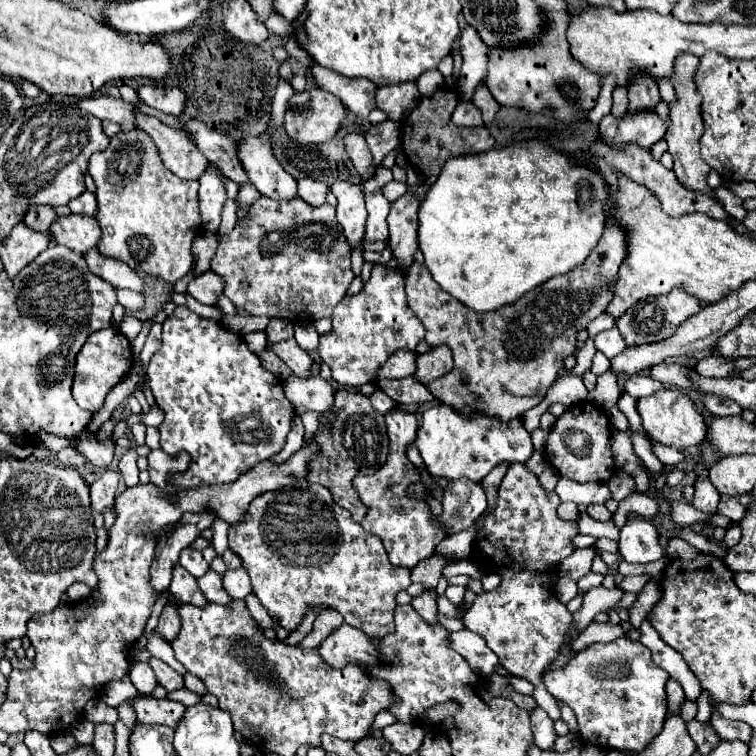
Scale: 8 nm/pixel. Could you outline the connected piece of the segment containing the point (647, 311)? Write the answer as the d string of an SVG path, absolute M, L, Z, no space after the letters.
M674 288L668 294L662 296L646 296L642 300L638 300L618 322L618 330L620 334L626 338L626 344L648 344L652 340L666 340L668 336L672 336L678 326L688 320L690 316L698 314L704 306L708 306L702 300L696 300L692 294L688 294L684 288Z

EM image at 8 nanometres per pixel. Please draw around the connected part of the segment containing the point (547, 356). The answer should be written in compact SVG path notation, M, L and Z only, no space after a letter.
M610 224L584 264L562 276L550 278L526 292L514 304L484 314L468 312L464 304L452 300L446 292L440 292L440 288L432 284L428 268L414 262L406 272L408 306L424 324L426 342L430 346L446 344L454 352L452 372L426 388L440 402L462 414L478 412L504 422L520 418L526 410L538 406L558 372L564 368L562 360L574 354L576 334L596 316L604 314L604 308L612 298L608 284L616 278L624 252L624 230Z

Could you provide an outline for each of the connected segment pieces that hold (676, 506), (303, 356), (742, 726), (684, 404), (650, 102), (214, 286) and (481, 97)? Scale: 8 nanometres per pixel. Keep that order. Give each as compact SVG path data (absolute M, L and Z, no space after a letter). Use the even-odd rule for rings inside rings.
M670 500L670 506L672 506L672 520L678 526L684 527L688 527L702 520L707 520L718 513L717 510L710 514L698 512L692 504L686 504L686 502L680 502L680 500Z
M294 338L290 340L282 340L282 342L276 342L276 344L268 344L268 348L286 362L286 366L300 378L306 378L308 372L310 372L310 366L312 366L312 358L306 350L302 350Z
M712 710L712 728L724 740L748 740L750 742L752 728L746 722L722 718L718 710Z
M664 388L656 394L638 398L636 410L638 410L642 424L648 430L648 434L660 444L666 444L666 446L680 450L680 448L686 448L686 446L702 444L704 438L706 438L706 424L704 424L702 412L698 412L694 402L682 390Z
M640 76L640 80L632 80L632 88L628 90L628 112L638 114L646 110L654 110L660 102L658 84L654 80L648 80L648 76Z
M212 270L196 276L188 284L188 294L192 294L200 304L216 304L216 298L224 292L224 282L220 282L218 276L214 276Z
M478 86L478 90L472 96L472 102L480 108L484 124L490 126L494 122L494 118L496 118L496 112L500 110L500 104L494 100L494 96L488 92L488 88L486 86Z

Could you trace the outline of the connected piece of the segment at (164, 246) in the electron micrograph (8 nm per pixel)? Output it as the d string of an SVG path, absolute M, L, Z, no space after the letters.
M122 130L112 136L110 146L106 150L90 156L88 172L96 184L96 220L102 230L98 252L106 258L126 262L136 272L164 278L168 282L176 282L186 276L186 272L190 272L194 264L190 246L202 222L198 210L198 182L172 176L172 172L164 168L152 140L148 140L148 136L144 136L144 132L140 130Z

